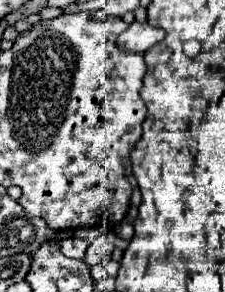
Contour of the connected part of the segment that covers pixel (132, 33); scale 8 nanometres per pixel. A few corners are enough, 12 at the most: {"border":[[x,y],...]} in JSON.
{"border":[[133,22],[119,46],[129,52],[147,52],[165,38],[161,28]]}

